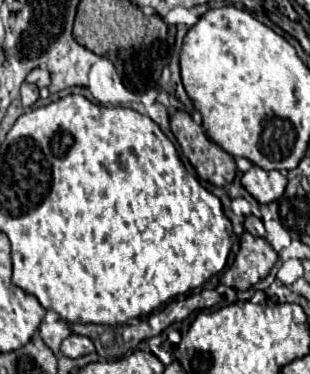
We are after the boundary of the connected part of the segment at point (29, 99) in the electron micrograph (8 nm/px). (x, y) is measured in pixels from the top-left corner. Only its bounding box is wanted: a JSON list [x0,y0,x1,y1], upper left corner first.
[21,83,39,107]

